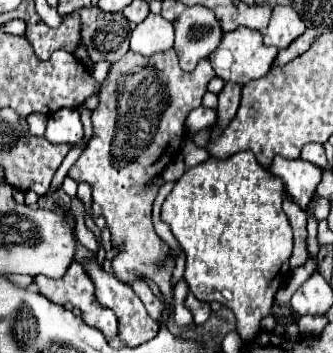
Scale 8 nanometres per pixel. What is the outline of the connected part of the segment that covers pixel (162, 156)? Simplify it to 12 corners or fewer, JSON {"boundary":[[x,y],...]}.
{"boundary":[[173,49],[111,63],[91,141],[67,173],[91,185],[123,283],[173,305],[151,181],[179,155],[215,71]]}

